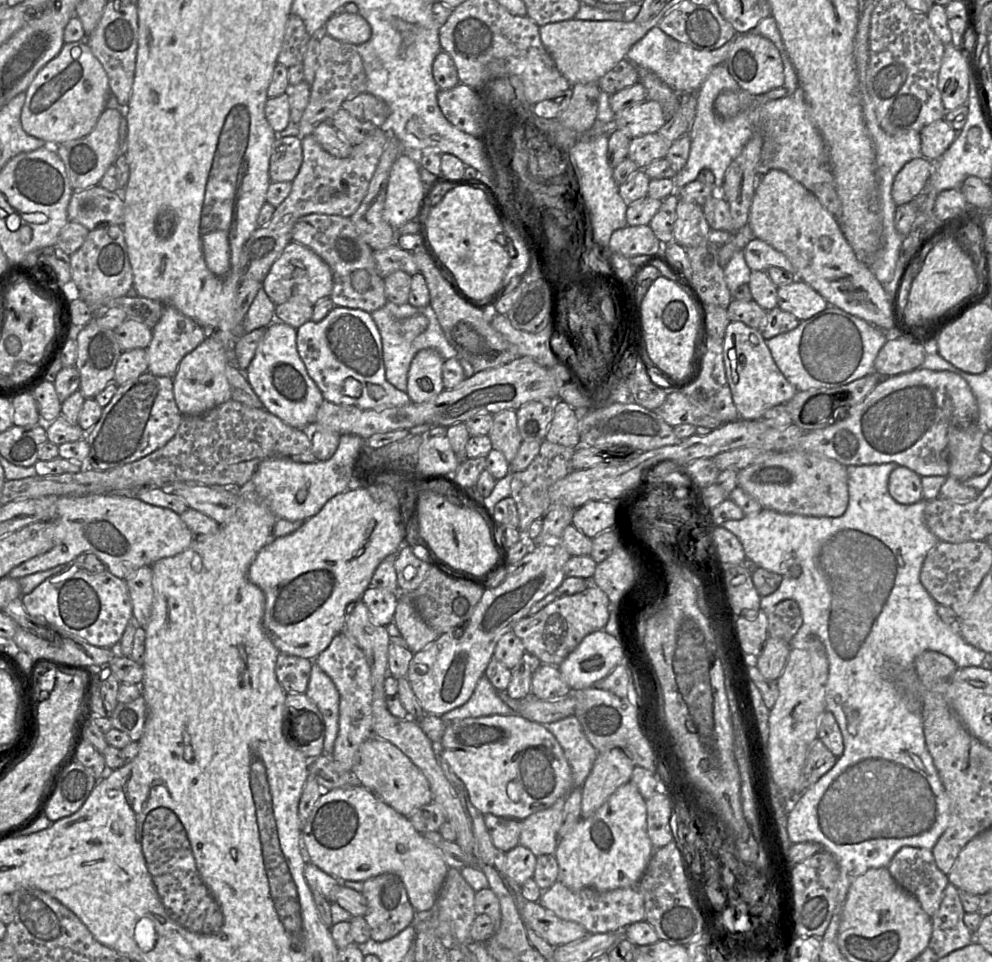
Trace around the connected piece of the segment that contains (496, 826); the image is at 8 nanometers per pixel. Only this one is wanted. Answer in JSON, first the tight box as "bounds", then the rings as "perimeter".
{"bounds":[484,814,521,853],"perimeter":[[[485,814],[484,822],[497,849],[506,853],[519,845],[521,821]]]}

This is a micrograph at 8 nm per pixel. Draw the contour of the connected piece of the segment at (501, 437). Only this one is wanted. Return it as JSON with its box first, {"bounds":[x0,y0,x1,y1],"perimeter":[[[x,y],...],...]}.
{"bounds":[488,410,523,463],"perimeter":[[[503,410],[493,415],[493,425],[488,437],[493,448],[501,451],[511,463],[523,442],[518,430],[516,410]]]}

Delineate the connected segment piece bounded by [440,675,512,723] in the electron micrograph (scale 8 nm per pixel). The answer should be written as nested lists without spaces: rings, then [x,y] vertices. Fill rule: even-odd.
[[[483,675],[477,682],[469,700],[462,706],[443,714],[440,718],[444,722],[450,723],[454,720],[491,715],[510,715],[511,713],[512,710],[503,700],[503,695]]]

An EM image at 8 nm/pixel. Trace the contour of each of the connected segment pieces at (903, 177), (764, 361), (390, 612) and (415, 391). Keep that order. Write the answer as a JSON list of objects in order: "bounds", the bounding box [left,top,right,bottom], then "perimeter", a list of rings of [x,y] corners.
[{"bounds":[891,158,932,205],"perimeter":[[[914,158],[897,172],[892,183],[891,195],[896,205],[905,204],[916,197],[931,174],[932,162],[925,158]]]},{"bounds":[723,321,797,420],"perimeter":[[[730,321],[724,336],[723,357],[727,382],[740,419],[759,420],[768,409],[786,403],[797,392],[777,367],[758,329],[740,321]]]},{"bounds":[361,588,398,627],"perimeter":[[[367,588],[361,600],[366,605],[373,623],[386,627],[393,622],[398,602],[398,593],[380,588]]]},{"bounds":[407,349,445,403],"perimeter":[[[422,349],[413,358],[407,376],[411,402],[423,403],[444,390],[442,367],[445,360],[435,349]]]}]

